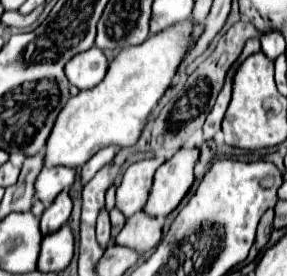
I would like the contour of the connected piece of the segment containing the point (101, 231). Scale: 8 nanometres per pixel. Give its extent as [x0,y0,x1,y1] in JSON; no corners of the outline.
[96,207,110,249]

